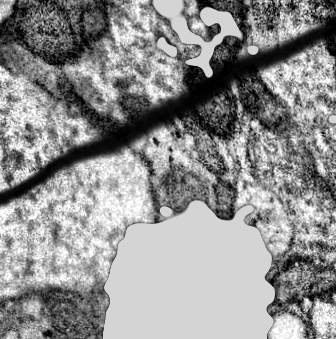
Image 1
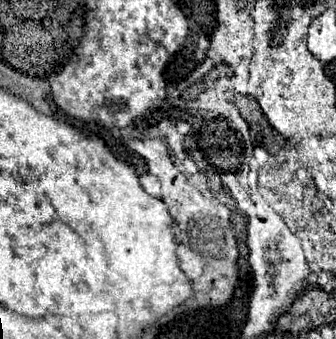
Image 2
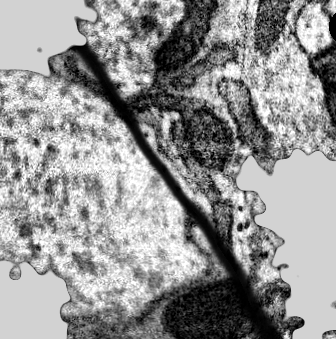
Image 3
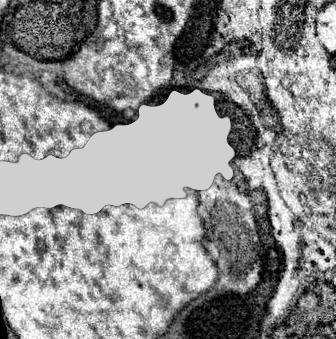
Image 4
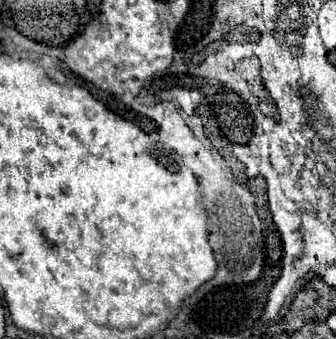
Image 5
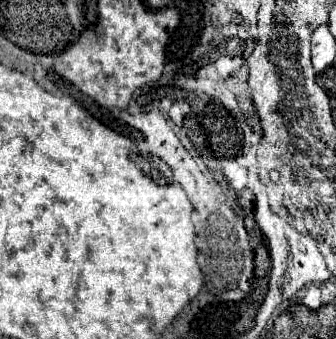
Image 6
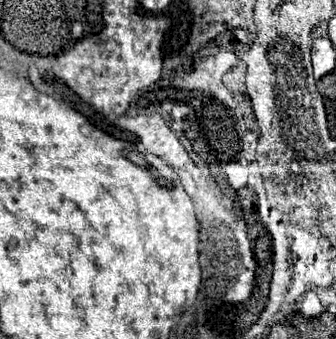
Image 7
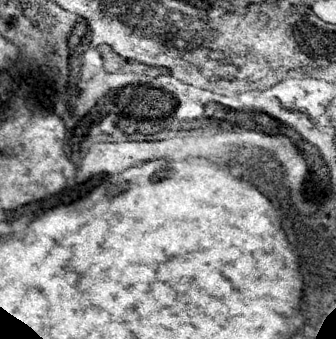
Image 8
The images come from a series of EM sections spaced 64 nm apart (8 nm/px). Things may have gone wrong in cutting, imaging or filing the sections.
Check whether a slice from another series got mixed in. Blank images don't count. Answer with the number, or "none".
none

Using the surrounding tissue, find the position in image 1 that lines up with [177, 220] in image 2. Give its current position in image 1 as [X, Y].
[163, 178]

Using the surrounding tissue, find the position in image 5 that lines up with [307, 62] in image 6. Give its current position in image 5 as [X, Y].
[315, 45]

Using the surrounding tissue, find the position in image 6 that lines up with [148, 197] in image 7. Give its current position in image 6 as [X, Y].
[147, 198]

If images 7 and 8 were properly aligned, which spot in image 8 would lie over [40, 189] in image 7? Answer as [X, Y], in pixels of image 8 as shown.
[102, 284]

